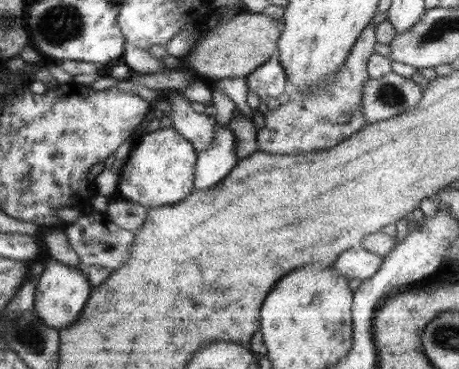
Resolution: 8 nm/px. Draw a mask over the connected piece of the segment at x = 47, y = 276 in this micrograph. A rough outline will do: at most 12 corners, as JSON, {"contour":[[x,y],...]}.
{"contour":[[43,260],[36,318],[55,329],[78,320],[92,286],[83,270]]}

